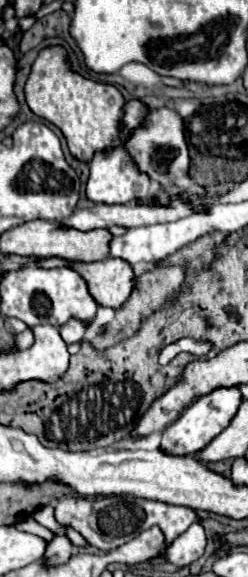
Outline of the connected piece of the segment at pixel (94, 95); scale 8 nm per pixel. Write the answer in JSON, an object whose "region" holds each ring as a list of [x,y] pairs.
{"region":[[[48,47],[38,53],[24,85],[24,97],[34,115],[46,119],[62,131],[70,153],[78,161],[90,163],[94,153],[114,149],[122,141],[120,125],[124,119],[126,99],[116,87],[84,79],[82,75],[70,71],[66,51],[62,47]]]}

